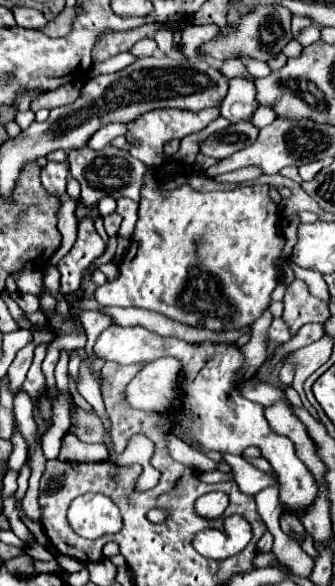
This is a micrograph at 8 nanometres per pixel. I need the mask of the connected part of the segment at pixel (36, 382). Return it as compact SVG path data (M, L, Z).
M39 345L39 347L35 349L33 365L31 365L31 369L29 369L29 373L27 373L27 379L25 379L25 383L23 383L25 391L33 397L33 403L37 401L39 391L45 387L45 375L43 375L43 371L41 371L41 363L43 363L43 359L45 359L45 353L47 353L47 345Z

